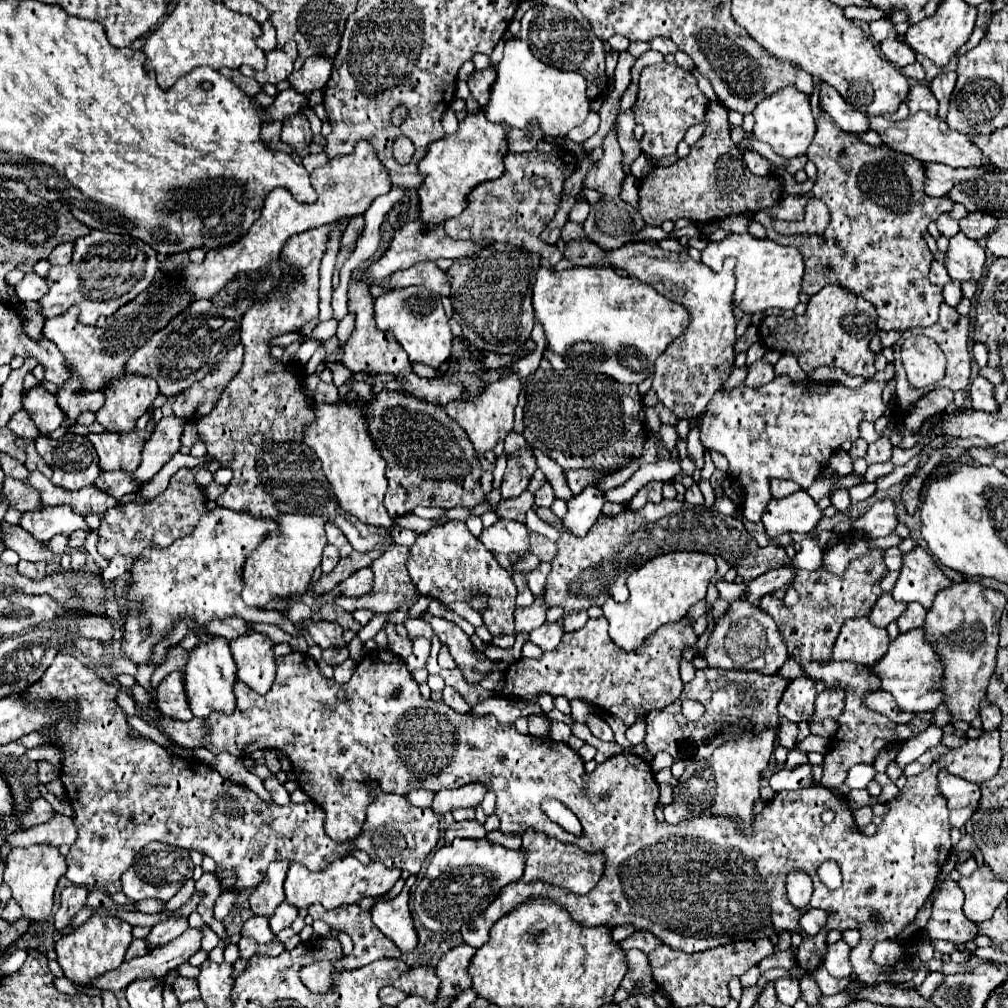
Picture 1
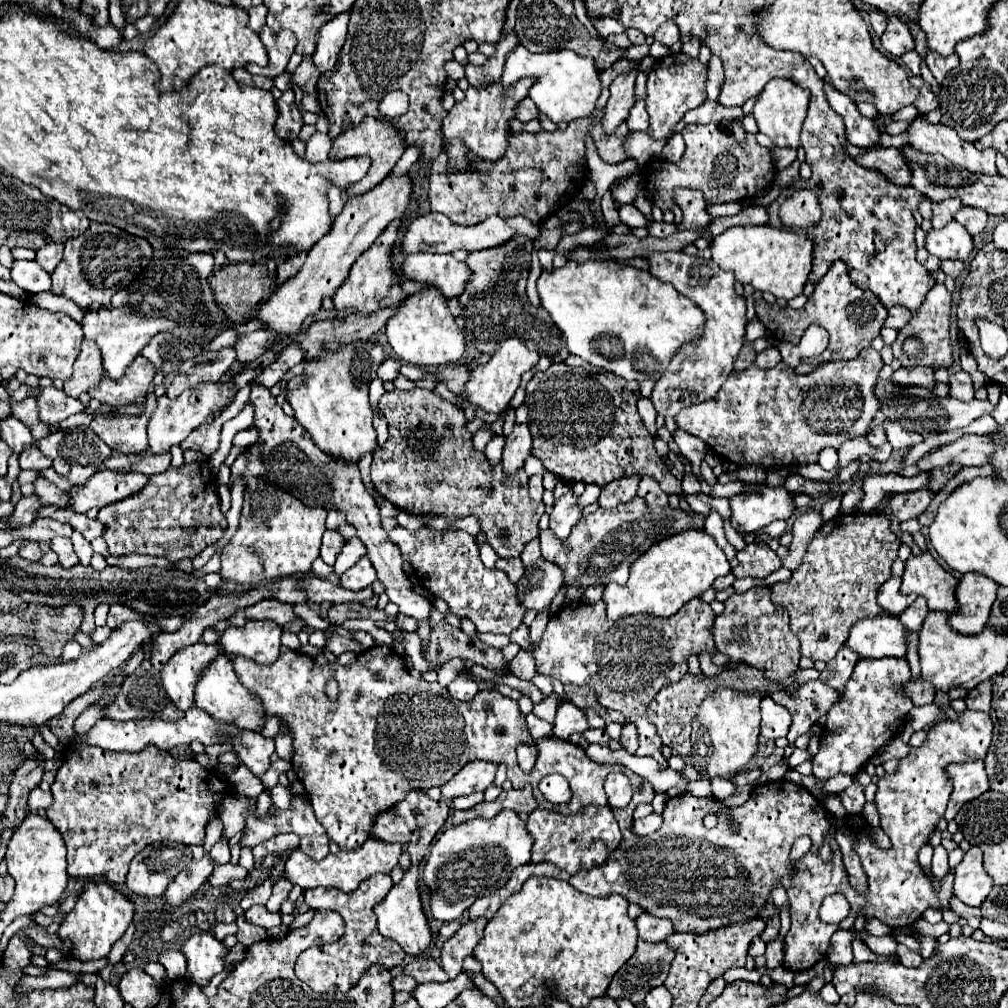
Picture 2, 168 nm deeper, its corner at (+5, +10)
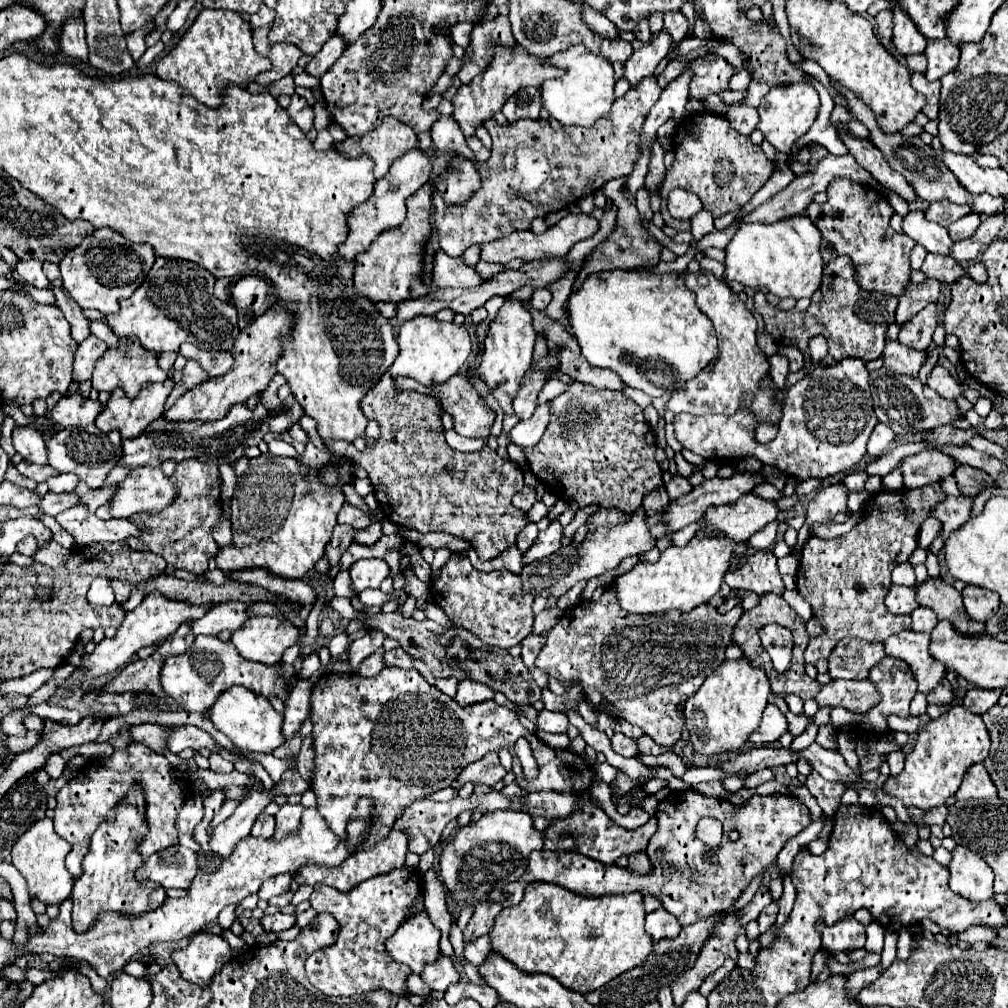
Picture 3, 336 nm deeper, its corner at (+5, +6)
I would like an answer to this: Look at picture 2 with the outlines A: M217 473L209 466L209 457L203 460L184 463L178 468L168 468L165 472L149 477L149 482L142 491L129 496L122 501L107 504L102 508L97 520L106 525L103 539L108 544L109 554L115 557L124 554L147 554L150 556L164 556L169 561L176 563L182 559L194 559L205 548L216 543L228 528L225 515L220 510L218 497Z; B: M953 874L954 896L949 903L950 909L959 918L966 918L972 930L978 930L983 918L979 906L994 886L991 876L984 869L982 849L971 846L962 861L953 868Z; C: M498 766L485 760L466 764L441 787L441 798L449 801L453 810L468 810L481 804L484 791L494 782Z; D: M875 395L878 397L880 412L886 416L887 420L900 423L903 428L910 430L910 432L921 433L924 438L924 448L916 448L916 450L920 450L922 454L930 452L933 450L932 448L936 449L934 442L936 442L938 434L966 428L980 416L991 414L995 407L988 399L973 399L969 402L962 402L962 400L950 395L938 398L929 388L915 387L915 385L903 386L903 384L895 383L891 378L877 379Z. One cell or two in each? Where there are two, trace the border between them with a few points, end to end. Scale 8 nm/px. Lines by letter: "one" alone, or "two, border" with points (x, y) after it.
A: one
B: two, border (954, 895), (963, 903), (978, 907)
C: two, border (483, 791), (474, 791), (461, 795), (455, 797), (450, 802)
D: one

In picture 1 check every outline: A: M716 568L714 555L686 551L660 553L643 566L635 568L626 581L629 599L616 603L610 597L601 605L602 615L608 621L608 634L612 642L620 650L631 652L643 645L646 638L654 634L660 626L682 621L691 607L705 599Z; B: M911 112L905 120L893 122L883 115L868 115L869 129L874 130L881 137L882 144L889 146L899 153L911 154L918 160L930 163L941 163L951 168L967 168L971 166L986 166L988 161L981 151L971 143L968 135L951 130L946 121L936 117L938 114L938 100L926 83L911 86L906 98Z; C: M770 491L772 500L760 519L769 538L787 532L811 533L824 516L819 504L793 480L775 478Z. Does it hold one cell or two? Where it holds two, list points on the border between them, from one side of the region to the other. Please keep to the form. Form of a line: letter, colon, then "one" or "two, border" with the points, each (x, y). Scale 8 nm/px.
A: one
B: two, border (910, 114), (923, 110), (935, 117)
C: two, border (800, 489), (778, 499), (776, 497), (772, 498)

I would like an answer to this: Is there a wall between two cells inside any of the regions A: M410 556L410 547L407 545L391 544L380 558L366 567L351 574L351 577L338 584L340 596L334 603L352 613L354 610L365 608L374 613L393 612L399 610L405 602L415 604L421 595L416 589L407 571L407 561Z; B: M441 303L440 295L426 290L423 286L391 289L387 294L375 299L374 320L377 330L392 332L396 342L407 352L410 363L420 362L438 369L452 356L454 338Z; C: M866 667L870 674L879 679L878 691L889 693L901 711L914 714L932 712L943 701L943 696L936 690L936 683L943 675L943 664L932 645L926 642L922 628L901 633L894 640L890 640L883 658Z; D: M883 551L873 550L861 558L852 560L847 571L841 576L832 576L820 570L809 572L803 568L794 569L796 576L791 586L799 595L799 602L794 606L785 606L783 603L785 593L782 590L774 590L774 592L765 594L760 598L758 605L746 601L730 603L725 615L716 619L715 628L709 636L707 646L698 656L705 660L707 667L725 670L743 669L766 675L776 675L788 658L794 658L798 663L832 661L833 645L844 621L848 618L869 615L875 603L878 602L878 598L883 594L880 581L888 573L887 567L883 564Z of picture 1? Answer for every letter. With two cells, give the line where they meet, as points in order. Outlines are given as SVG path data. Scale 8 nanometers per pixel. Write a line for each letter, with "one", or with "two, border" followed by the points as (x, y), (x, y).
A: two, border (370, 567), (372, 582), (368, 592), (359, 596), (340, 596)
B: one
C: one
D: two, border (758, 605), (774, 622), (789, 657)

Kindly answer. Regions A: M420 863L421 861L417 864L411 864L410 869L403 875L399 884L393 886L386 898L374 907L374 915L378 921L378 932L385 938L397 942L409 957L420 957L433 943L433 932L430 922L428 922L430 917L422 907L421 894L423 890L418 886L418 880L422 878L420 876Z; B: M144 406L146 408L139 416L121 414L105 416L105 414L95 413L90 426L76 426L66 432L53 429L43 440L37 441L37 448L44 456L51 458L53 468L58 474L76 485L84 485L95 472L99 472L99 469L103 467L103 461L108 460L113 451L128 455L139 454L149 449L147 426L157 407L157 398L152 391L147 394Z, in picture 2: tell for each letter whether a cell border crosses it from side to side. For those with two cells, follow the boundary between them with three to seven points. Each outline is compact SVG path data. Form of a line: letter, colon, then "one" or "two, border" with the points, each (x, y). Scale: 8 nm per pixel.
A: one
B: two, border (88, 427), (101, 439), (113, 450)

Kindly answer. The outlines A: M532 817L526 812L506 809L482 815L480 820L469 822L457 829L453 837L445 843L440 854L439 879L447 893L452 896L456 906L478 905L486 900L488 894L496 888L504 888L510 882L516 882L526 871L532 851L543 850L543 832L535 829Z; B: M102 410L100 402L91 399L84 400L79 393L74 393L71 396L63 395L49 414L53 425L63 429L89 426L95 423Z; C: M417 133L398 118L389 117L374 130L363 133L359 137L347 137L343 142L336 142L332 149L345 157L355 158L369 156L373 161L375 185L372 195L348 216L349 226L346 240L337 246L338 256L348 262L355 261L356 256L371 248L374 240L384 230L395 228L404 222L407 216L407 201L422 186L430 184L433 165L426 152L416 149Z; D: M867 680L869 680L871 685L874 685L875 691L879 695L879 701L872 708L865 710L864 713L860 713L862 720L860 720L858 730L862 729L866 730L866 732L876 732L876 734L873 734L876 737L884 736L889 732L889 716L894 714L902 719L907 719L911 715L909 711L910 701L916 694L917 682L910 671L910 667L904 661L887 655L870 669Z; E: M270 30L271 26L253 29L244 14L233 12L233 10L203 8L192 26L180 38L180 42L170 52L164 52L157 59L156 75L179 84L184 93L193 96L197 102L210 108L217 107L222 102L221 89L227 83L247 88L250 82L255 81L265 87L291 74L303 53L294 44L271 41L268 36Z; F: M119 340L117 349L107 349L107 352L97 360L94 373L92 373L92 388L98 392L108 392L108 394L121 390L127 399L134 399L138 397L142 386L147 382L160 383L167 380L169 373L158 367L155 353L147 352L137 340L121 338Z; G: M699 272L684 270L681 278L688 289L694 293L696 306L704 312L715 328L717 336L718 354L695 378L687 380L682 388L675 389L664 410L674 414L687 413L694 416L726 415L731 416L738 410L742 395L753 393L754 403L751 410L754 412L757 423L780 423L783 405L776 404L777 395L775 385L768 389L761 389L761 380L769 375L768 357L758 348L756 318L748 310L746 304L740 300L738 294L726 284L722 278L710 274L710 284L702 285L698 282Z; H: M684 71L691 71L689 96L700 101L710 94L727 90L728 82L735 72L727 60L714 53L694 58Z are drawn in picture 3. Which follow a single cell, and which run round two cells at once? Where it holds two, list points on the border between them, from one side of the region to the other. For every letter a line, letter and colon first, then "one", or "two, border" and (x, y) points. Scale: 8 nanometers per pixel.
A: one
B: one
C: two, border (415, 149), (412, 148), (406, 151), (375, 181)
D: one
E: two, border (253, 29), (253, 46), (271, 64), (269, 69), (258, 73), (255, 76), (255, 80)
F: one
G: one
H: one

